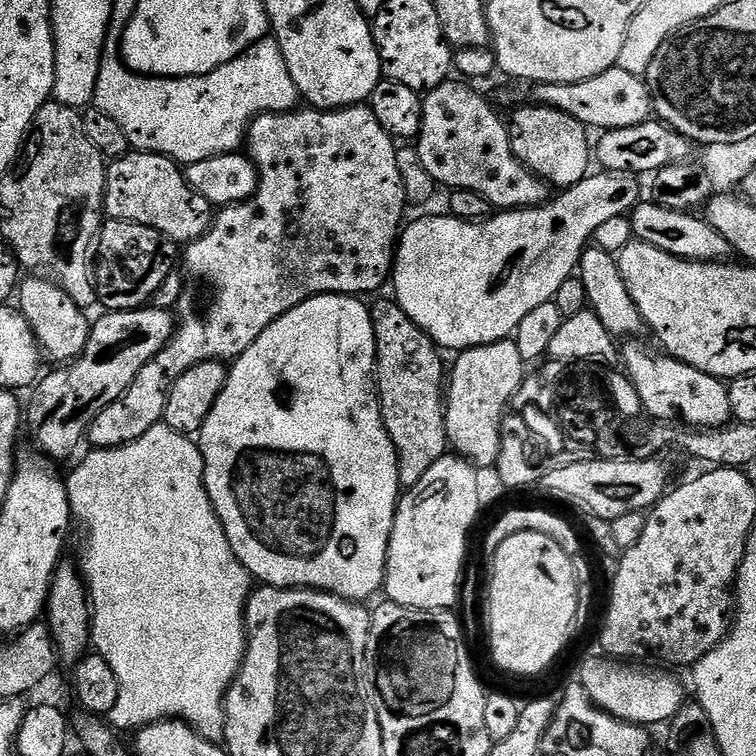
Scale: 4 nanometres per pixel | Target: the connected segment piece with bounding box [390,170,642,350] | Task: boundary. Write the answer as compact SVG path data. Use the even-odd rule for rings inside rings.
M600 170L597 171L597 173L597 176L595 176L595 174L589 174L585 176L582 182L563 189L563 191L557 195L560 196L557 200L556 197L549 199L547 204L538 204L535 208L500 210L479 222L474 220L460 220L454 215L443 214L444 216L424 216L421 220L414 221L412 225L409 223L407 227L401 231L400 239L394 253L392 271L390 273L390 288L396 291L396 293L394 293L396 303L400 304L402 310L406 310L406 314L409 318L411 318L434 343L444 350L447 350L447 348L463 350L509 339L522 322L522 318L526 318L526 314L530 314L530 310L535 310L538 306L555 301L556 295L558 294L558 286L562 286L562 282L573 279L574 273L579 269L582 254L585 248L589 247L593 237L595 237L598 226L602 226L610 218L628 216L632 209L641 203L641 177L637 175L637 173L609 172L607 170Z

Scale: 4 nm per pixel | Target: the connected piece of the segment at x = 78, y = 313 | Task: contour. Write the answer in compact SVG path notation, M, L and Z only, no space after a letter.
M32 274L29 278L21 279L18 285L19 312L27 318L30 326L36 331L36 338L40 342L43 355L56 362L71 362L80 359L84 355L88 339L92 333L92 324L87 320L85 309L80 308L70 298L66 290L62 290L59 284L51 278L45 278L40 274Z

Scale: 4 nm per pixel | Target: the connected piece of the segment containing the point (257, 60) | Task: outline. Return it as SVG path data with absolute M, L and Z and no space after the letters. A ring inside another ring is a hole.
M265 38L256 44L252 44L245 52L238 54L238 58L226 62L226 66L218 66L218 70L214 70L209 76L183 76L182 78L140 76L136 72L131 72L128 68L123 66L117 66L117 68L108 67L109 66L101 67L98 86L96 87L94 107L102 114L114 118L114 122L118 122L118 126L122 126L122 130L126 130L126 138L128 139L129 145L131 145L135 151L153 152L159 156L168 156L181 166L187 166L194 162L202 162L206 158L214 158L215 156L226 154L227 152L237 151L237 149L245 143L248 134L248 126L256 117L261 116L263 112L291 112L302 100L298 86L294 86L294 78L290 78L290 70L286 66L286 58L282 54L280 41L275 38Z

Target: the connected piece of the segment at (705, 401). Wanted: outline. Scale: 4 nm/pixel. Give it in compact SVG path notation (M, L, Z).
M640 338L627 341L622 368L634 390L638 390L641 409L651 419L679 422L693 428L723 428L733 419L725 381L702 370L694 370L694 366L675 360L673 356L661 354L655 347L647 348L642 341Z

